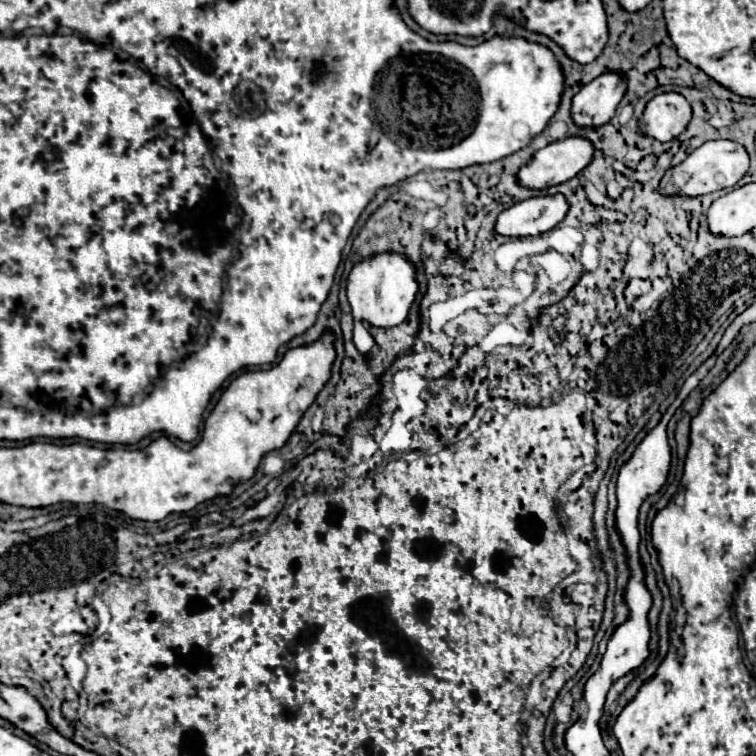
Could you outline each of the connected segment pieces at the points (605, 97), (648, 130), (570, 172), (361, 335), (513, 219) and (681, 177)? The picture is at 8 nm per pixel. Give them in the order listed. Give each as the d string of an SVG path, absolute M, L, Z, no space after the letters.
M608 72L594 78L574 96L570 116L580 128L598 128L610 122L626 92L626 78Z
M658 94L646 104L642 112L640 132L658 142L670 142L686 128L690 116L690 104L682 94Z
M564 138L538 150L528 166L518 170L518 184L528 190L544 190L574 178L592 160L594 146L584 138Z
M354 330L354 344L356 348L362 352L362 354L368 354L376 344L374 344L374 338L370 336L368 330Z
M562 194L528 198L500 212L494 232L508 238L538 236L552 230L566 216L566 210L568 202Z
M712 140L696 148L684 162L666 170L658 192L662 196L702 196L722 188L732 188L748 172L748 154L742 144L732 140Z

